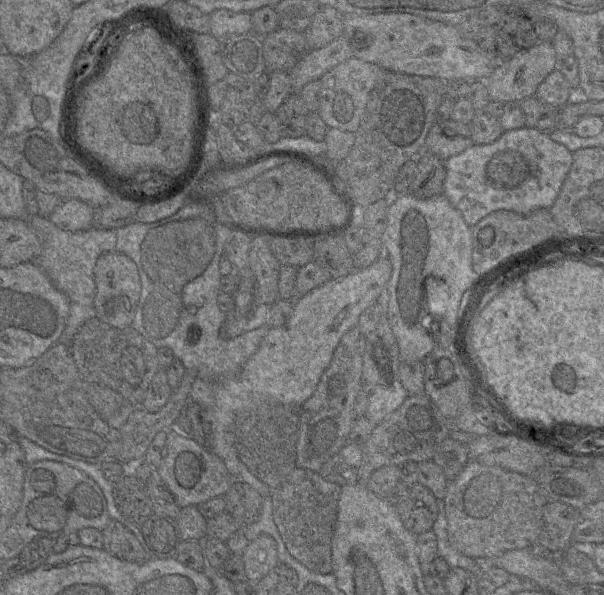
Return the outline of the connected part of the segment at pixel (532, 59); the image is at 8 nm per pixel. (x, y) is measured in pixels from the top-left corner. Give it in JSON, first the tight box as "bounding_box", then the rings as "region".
{"bounding_box":[485,42,558,102],"region":[[[540,42],[522,51],[513,58],[498,64],[491,75],[485,80],[490,101],[521,102],[535,96],[538,86],[558,67],[558,59],[552,42]]]}

